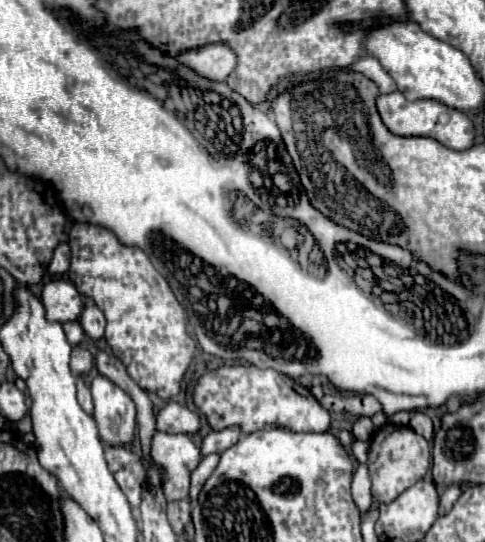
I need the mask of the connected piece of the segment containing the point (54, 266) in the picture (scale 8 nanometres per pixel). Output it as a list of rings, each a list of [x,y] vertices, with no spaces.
[[[60,244],[54,250],[54,258],[48,266],[48,272],[50,274],[64,274],[64,272],[68,272],[68,268],[70,268],[70,248],[68,248],[68,244]]]

